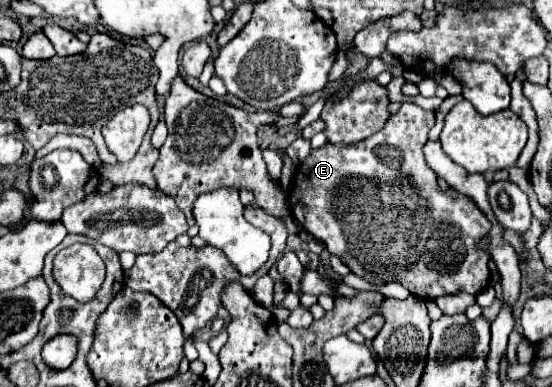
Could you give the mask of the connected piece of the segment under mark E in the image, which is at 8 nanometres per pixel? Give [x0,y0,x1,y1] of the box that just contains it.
[290,102,490,300]

